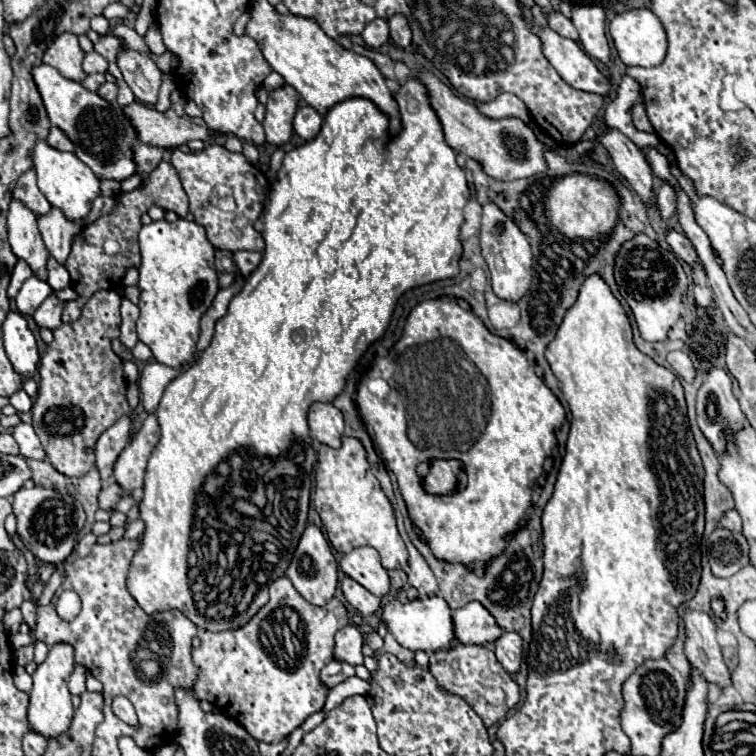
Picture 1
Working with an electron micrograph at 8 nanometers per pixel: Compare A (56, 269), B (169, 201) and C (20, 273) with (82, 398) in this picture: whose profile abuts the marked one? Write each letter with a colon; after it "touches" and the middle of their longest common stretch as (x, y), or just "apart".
A: apart
B: touches (87, 301)
C: apart

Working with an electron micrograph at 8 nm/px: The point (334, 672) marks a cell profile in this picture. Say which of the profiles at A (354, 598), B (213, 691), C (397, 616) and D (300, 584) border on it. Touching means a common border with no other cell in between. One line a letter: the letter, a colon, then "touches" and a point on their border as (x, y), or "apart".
A: apart
B: touches (319, 676)
C: apart
D: apart

